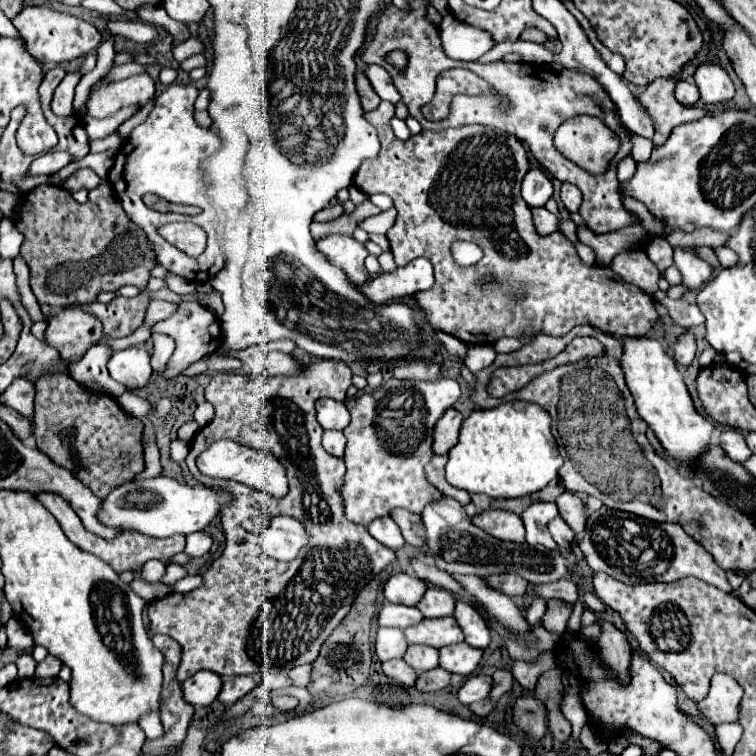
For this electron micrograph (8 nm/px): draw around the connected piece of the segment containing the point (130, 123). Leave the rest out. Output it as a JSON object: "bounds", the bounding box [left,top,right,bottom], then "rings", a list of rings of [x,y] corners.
{"bounds":[117,100,153,142],"rings":[[[153,100],[147,104],[147,106],[143,106],[135,116],[131,116],[129,120],[125,120],[121,126],[119,126],[119,130],[117,130],[117,134],[121,136],[121,140],[125,142],[127,140],[127,136],[131,134],[131,130],[135,128],[135,126],[139,126],[139,122],[143,122],[143,118],[147,118],[147,114],[151,112],[151,108],[153,108]]]}

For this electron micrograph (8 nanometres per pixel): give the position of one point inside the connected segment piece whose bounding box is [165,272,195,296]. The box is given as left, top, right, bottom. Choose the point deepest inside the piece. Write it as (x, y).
(176, 283)

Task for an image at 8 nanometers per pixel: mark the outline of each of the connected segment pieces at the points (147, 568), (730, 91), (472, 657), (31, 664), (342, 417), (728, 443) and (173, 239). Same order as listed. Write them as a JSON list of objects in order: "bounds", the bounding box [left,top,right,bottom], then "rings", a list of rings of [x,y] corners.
[{"bounds":[143,560,165,580],"rings":[[[151,560],[151,562],[147,562],[147,564],[143,566],[143,572],[145,572],[149,578],[153,578],[153,580],[161,580],[163,574],[165,574],[165,566],[163,566],[161,562]]]},{"bounds":[693,64,735,104],"rings":[[[699,64],[693,72],[693,80],[699,88],[701,102],[715,104],[715,102],[727,102],[735,94],[735,86],[727,72],[717,64]]]},{"bounds":[439,642,483,676],"rings":[[[465,642],[439,648],[439,666],[451,674],[469,676],[479,666],[483,650],[475,650]]]},{"bounds":[15,654,37,678],"rings":[[[21,654],[15,664],[17,664],[17,668],[19,668],[19,678],[31,678],[31,676],[35,674],[37,662],[33,660],[31,654]]]},{"bounds":[315,398,349,430],"rings":[[[321,398],[315,404],[317,422],[323,430],[343,430],[349,424],[349,412],[343,402],[335,402],[331,398]]]},{"bounds":[719,430,751,462],"rings":[[[723,430],[719,434],[719,446],[725,450],[725,454],[735,460],[735,462],[743,462],[743,458],[751,456],[751,450],[747,448],[745,440],[743,440],[743,434],[739,430]]]},{"bounds":[159,224,205,256],"rings":[[[163,224],[159,226],[159,234],[187,256],[199,256],[205,250],[205,232],[195,224]]]}]

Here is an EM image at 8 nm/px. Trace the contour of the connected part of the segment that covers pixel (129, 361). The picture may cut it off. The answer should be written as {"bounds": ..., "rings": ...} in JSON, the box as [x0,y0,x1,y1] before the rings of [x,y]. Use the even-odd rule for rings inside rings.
{"bounds":[109,348,153,390],"rings":[[[127,348],[121,352],[115,352],[109,362],[109,374],[115,382],[123,384],[127,390],[137,390],[143,388],[153,370],[151,370],[151,358],[143,348]]]}

